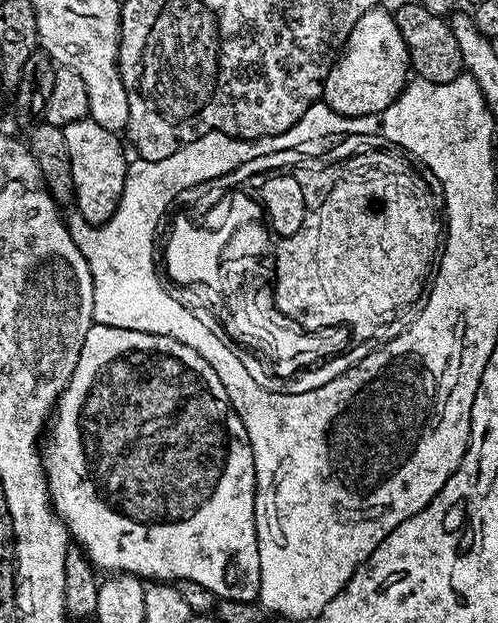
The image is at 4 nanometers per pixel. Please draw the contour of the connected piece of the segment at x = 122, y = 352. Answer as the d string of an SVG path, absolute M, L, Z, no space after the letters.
M92 323L89 334L85 334L85 346L81 346L81 358L77 358L77 366L75 367L74 374L71 376L71 383L69 385L70 396L71 401L68 402L67 408L59 406L54 409L54 420L50 425L49 435L45 440L47 487L51 490L51 498L55 511L59 513L59 517L63 520L63 523L67 525L67 531L73 537L74 543L83 549L92 565L99 570L104 568L104 573L107 574L130 574L140 578L152 576L150 579L155 582L174 582L177 579L192 579L194 582L199 582L201 586L205 586L211 590L218 598L224 600L258 601L259 587L261 586L261 558L257 550L257 530L255 529L255 463L253 462L253 450L249 446L249 438L245 434L245 426L241 422L237 410L229 402L229 394L225 394L225 386L221 382L221 378L217 378L213 366L209 366L209 362L205 362L205 358L201 358L201 354L197 354L197 350L189 350L189 346L185 346L168 336L154 336L148 332L125 330L124 328L114 328L113 326Z

